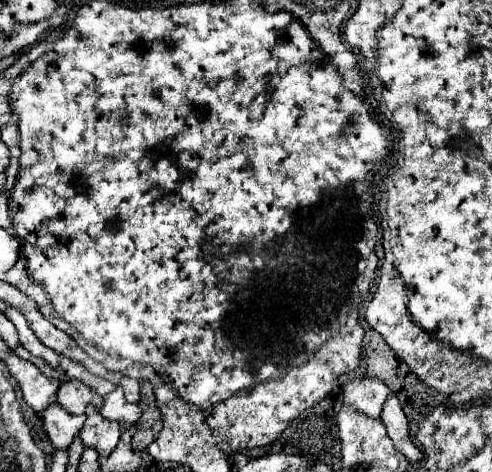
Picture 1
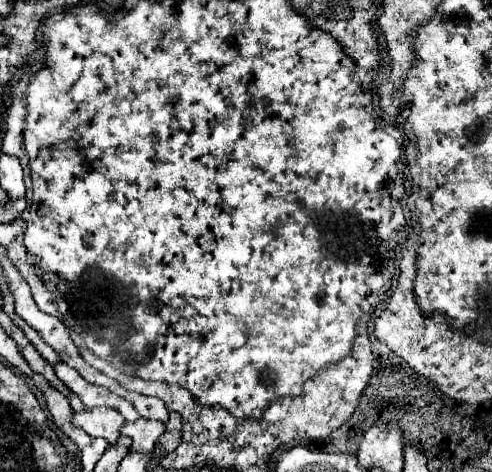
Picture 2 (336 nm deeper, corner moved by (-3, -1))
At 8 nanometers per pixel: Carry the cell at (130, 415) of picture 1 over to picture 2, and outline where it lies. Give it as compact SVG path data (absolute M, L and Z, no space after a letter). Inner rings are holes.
M140 417L134 423L126 423L120 431L122 435L130 437L134 443L130 447L130 451L140 451L140 453L148 453L154 449L158 437L164 433L164 423L160 421L150 421Z

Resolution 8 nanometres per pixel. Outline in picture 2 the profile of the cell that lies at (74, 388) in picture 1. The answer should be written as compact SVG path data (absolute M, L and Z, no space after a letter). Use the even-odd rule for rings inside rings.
M96 407L92 411L74 413L74 423L92 437L104 437L110 445L120 437L120 427L126 423L124 417L110 407Z

